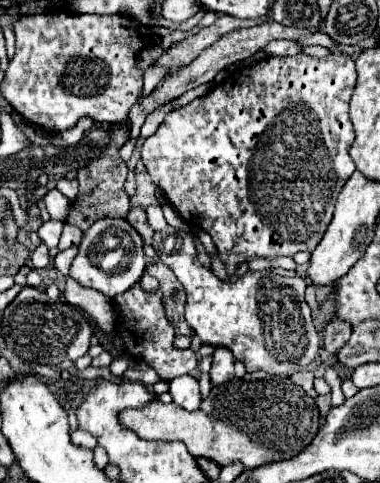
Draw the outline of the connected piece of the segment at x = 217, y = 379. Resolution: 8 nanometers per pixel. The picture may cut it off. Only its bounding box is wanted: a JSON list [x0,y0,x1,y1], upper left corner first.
[211,346,235,384]

